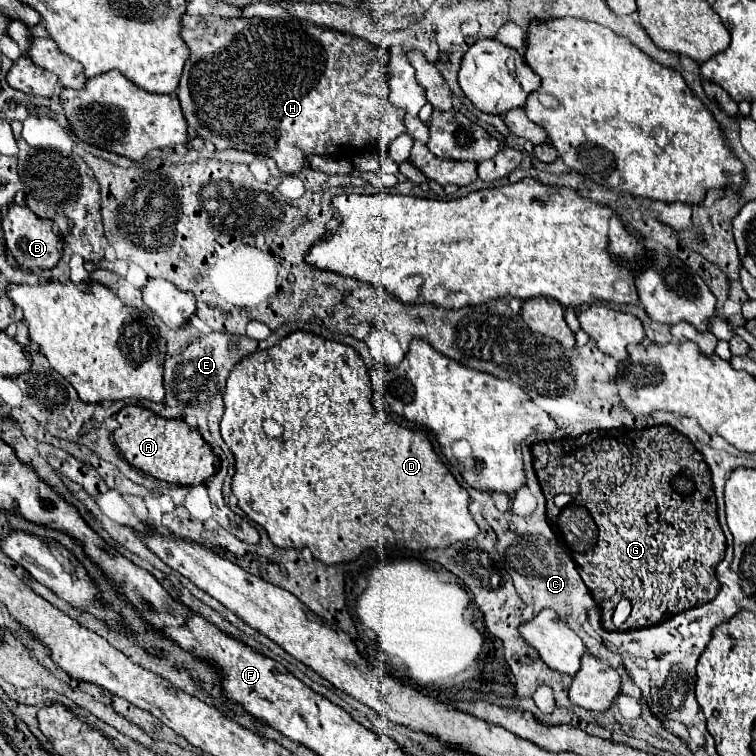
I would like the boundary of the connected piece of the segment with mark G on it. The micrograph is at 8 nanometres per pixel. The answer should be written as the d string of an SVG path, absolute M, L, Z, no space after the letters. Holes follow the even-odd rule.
M672 426L596 432L576 440L538 442L532 446L532 454L534 470L546 500L554 502L556 494L570 494L574 496L572 502L588 508L588 516L592 516L592 524L596 524L596 548L586 556L574 556L574 562L592 598L602 610L604 630L610 630L612 610L620 598L632 602L632 614L624 622L624 630L634 630L654 626L692 606L706 604L718 594L716 566L724 558L726 538L716 518L716 496L710 468L684 434L676 432ZM678 476L692 480L698 492L676 492L672 482Z

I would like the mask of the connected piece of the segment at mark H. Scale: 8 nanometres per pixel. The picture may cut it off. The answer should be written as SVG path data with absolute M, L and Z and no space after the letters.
M206 18L200 20L196 28L182 28L182 38L186 42L186 46L190 48L190 58L184 66L182 78L180 78L180 86L178 86L178 98L184 110L184 116L188 120L188 124L192 126L192 130L208 144L212 144L216 150L226 150L226 148L236 148L236 150L246 150L246 152L254 152L254 154L264 154L270 156L272 160L276 160L278 168L284 174L296 174L300 172L300 168L308 166L306 162L306 154L320 154L320 156L354 156L358 154L362 148L382 142L388 144L390 140L398 138L400 134L406 132L402 120L404 114L396 112L396 108L392 108L392 104L388 104L388 80L386 80L386 68L388 68L388 48L380 48L380 46L372 46L360 38L354 36L344 36L340 32L334 30L322 30L322 28L310 28L310 26L302 26L296 22L284 22L284 20L264 20L264 18L250 18L254 20L256 26L256 40L252 36L252 44L248 44L248 20L246 18Z

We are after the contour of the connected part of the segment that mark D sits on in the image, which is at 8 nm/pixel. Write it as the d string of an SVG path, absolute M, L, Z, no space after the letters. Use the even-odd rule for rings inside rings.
M294 332L286 336L280 344L260 350L244 358L236 364L232 374L228 376L228 386L224 392L224 416L220 420L220 434L236 460L236 474L232 478L232 494L238 498L238 508L260 524L270 540L280 548L310 548L314 558L322 564L340 564L356 560L368 548L408 548L408 550L426 550L426 548L448 548L454 542L472 540L478 536L478 526L468 512L468 492L456 482L456 478L448 472L448 468L440 462L428 436L420 430L400 428L392 418L388 418L382 410L372 406L372 386L360 356L344 344L324 340L320 336L308 332ZM264 420L274 420L282 426L282 434L278 438L270 438L264 432Z

